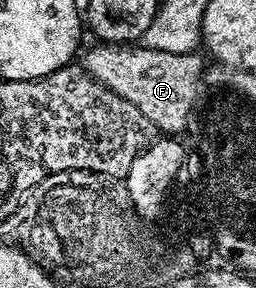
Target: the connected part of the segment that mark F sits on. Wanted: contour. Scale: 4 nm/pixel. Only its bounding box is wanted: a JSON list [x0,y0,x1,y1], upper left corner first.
[81,45,203,133]

